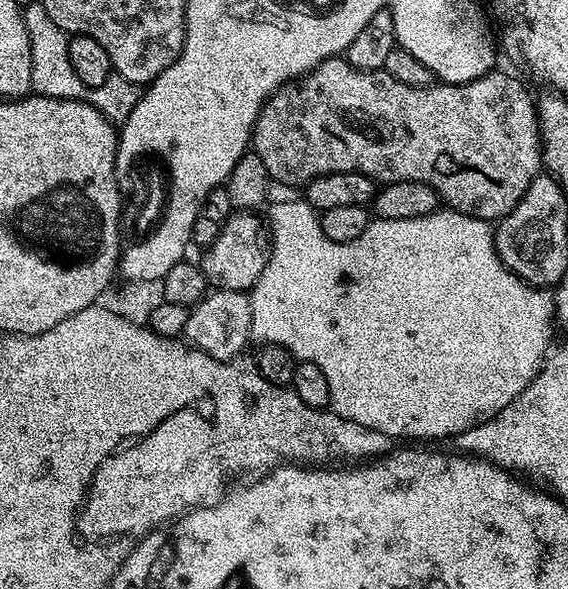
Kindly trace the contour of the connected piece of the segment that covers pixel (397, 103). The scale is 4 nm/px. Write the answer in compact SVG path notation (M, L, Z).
M344 56L332 57L319 63L296 83L281 86L266 101L265 106L261 108L261 114L253 124L251 149L262 159L270 178L274 181L282 181L283 184L304 187L310 181L314 181L316 177L322 177L328 173L362 173L372 179L374 183L418 181L427 183L427 187L434 189L438 198L457 213L465 213L468 217L477 217L480 221L496 223L512 211L515 203L519 203L519 199L523 199L527 187L531 187L531 183L543 169L541 125L537 122L537 103L534 94L531 95L525 90L525 85L519 78L512 77L509 73L497 72L484 73L479 79L468 81L462 85L434 83L420 89L419 87L407 87L407 83L399 83L390 73L384 71L357 70Z

